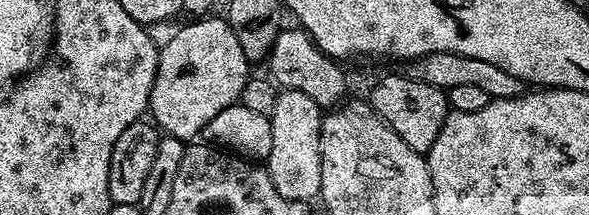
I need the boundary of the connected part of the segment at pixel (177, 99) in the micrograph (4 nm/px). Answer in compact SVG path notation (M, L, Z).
M198 18L186 24L170 41L161 45L158 69L152 82L149 115L167 136L190 142L202 134L212 118L226 107L239 103L242 90L252 75L251 61L240 50L229 19Z

